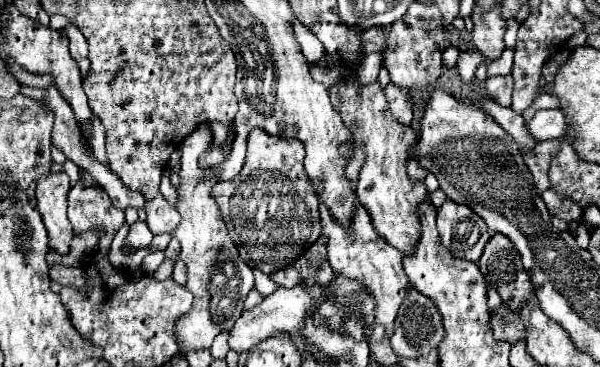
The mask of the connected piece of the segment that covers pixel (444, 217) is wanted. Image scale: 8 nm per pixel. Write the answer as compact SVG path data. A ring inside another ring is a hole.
M446 200L438 210L438 232L442 244L454 254L454 258L466 258L476 262L490 240L490 232L482 218L468 206Z

